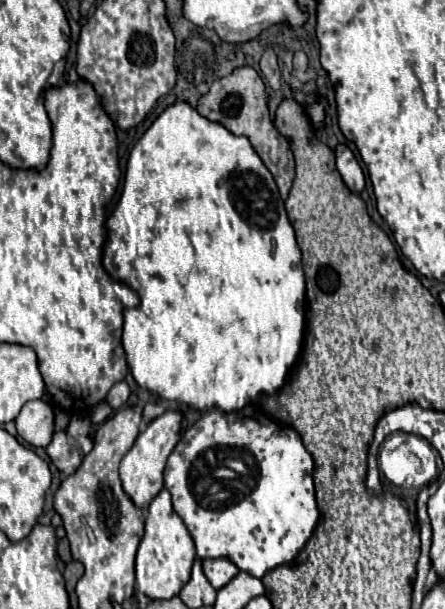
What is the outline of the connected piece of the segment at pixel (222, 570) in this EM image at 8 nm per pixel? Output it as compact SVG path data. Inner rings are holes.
M207 558L203 560L203 572L207 580L219 590L223 588L239 570L233 566L233 562L225 562L225 558Z

